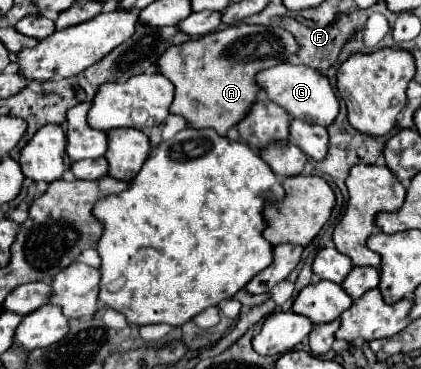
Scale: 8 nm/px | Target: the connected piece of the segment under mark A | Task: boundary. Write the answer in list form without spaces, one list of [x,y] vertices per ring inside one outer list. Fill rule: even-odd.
[[[237,24],[167,48],[155,66],[175,86],[171,114],[183,116],[189,128],[213,128],[225,136],[255,102],[255,74],[289,60],[297,48],[295,38],[283,28]]]

